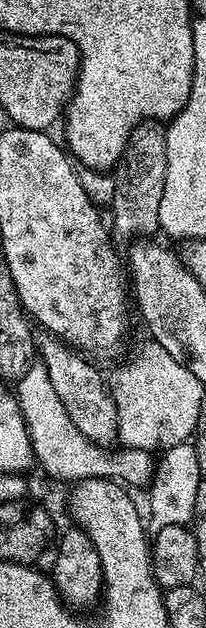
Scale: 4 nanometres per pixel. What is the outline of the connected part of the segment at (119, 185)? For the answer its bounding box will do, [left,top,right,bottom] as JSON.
[110,120,166,242]

